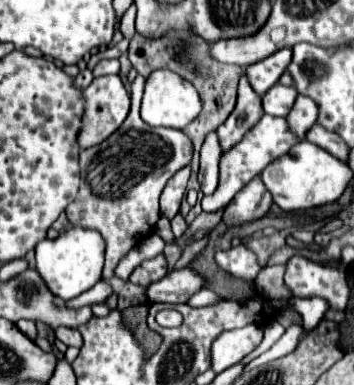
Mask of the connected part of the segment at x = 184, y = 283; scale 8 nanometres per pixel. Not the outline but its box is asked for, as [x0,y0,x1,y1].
[146,267,206,303]

